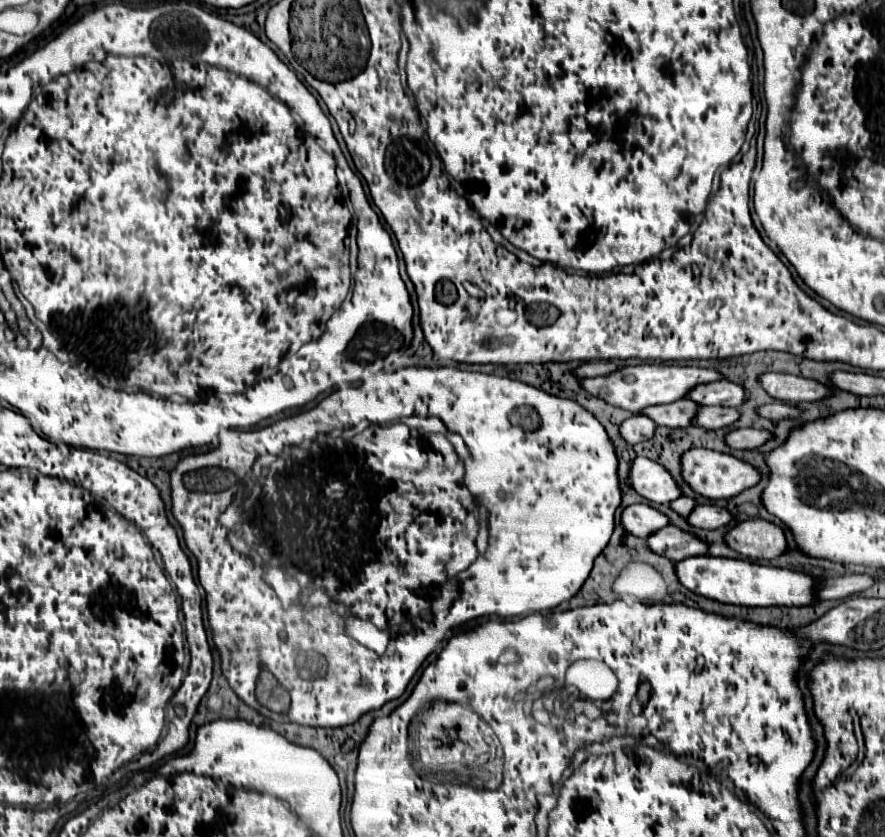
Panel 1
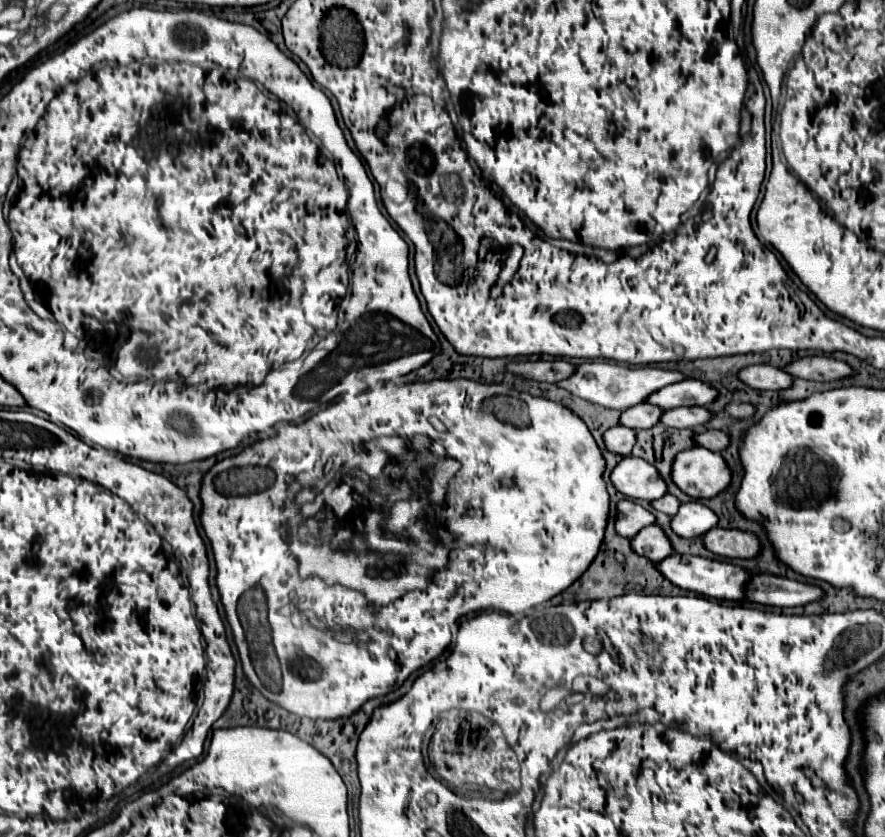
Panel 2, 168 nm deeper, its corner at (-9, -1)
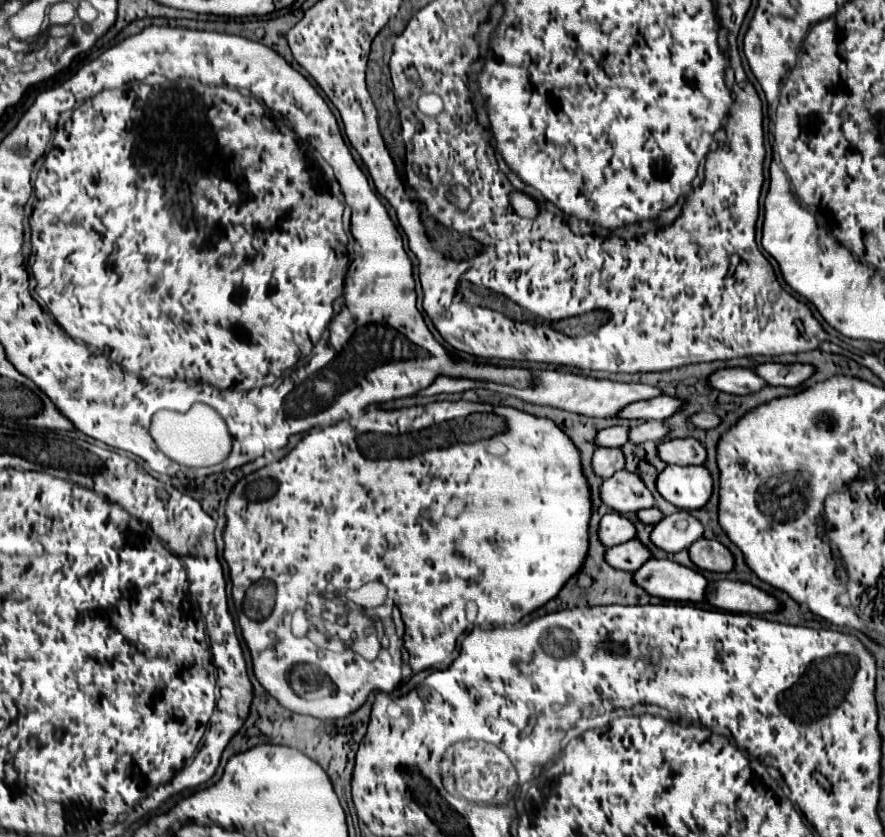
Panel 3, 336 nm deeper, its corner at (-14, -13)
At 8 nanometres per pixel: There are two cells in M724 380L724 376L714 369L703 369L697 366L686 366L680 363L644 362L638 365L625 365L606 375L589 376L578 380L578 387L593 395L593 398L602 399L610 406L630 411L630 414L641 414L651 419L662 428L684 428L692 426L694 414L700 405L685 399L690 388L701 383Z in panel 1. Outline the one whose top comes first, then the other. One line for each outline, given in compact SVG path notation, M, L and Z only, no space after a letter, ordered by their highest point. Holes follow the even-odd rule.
M644 362L638 365L625 365L606 375L589 376L578 380L578 387L593 395L593 398L602 399L610 406L630 411L630 414L640 414L645 407L673 403L685 398L690 388L701 383L724 380L724 376L714 369L703 369L697 366L686 366L680 363Z
M683 398L673 403L645 407L640 414L662 428L684 428L692 426L691 420L693 420L694 414L697 414L698 407L700 405L697 403Z

